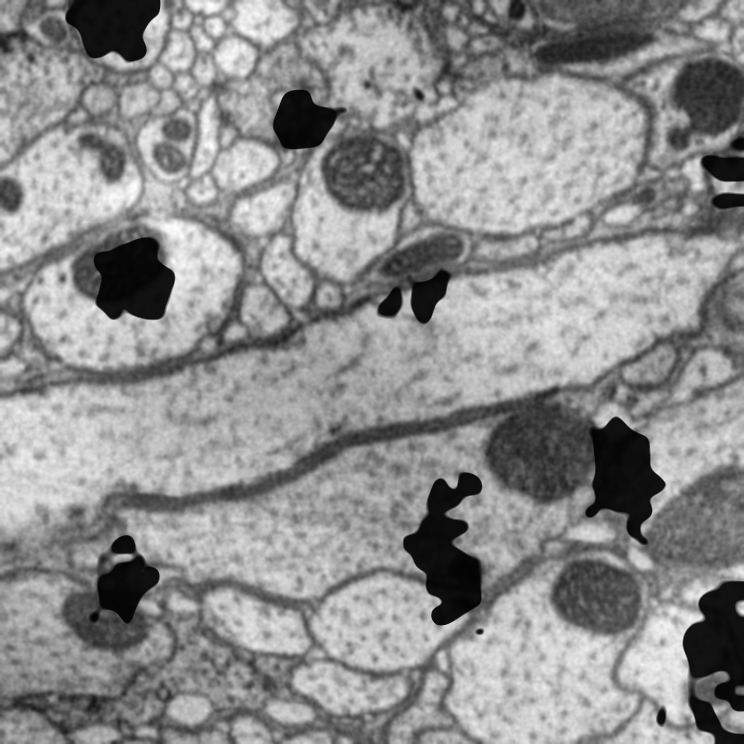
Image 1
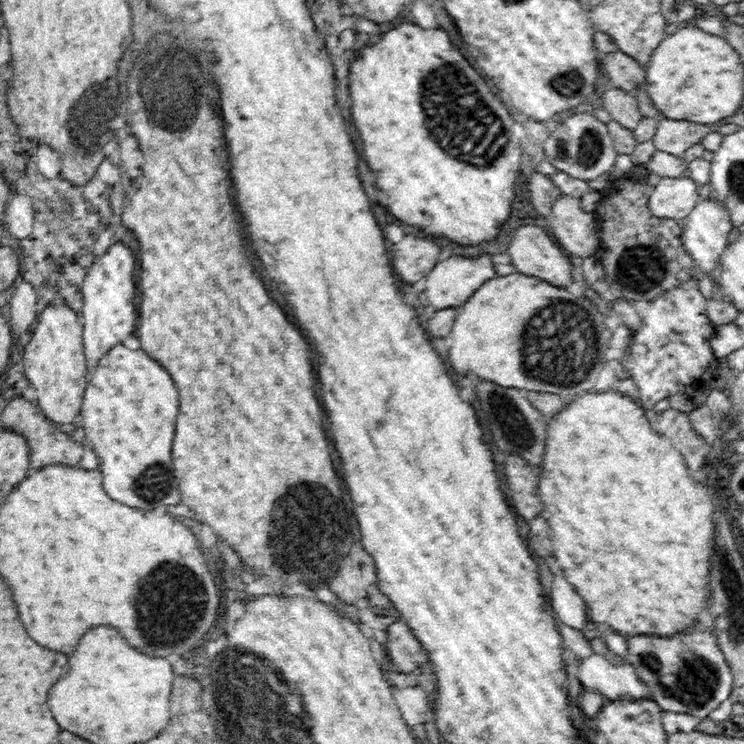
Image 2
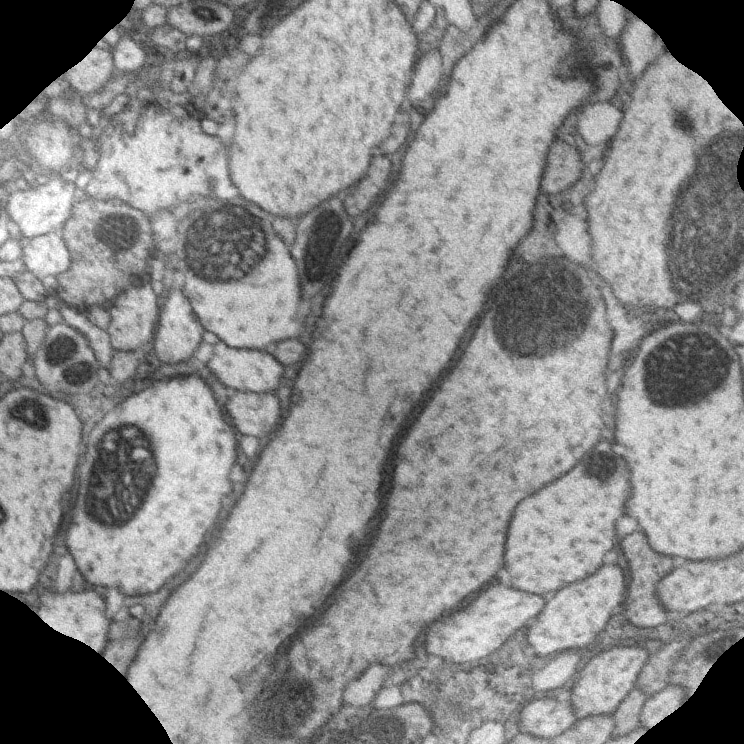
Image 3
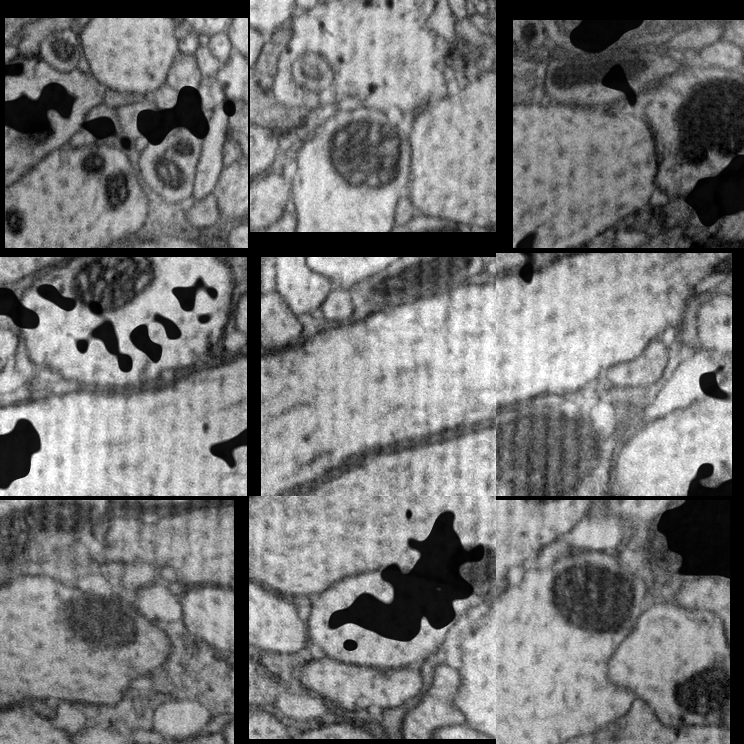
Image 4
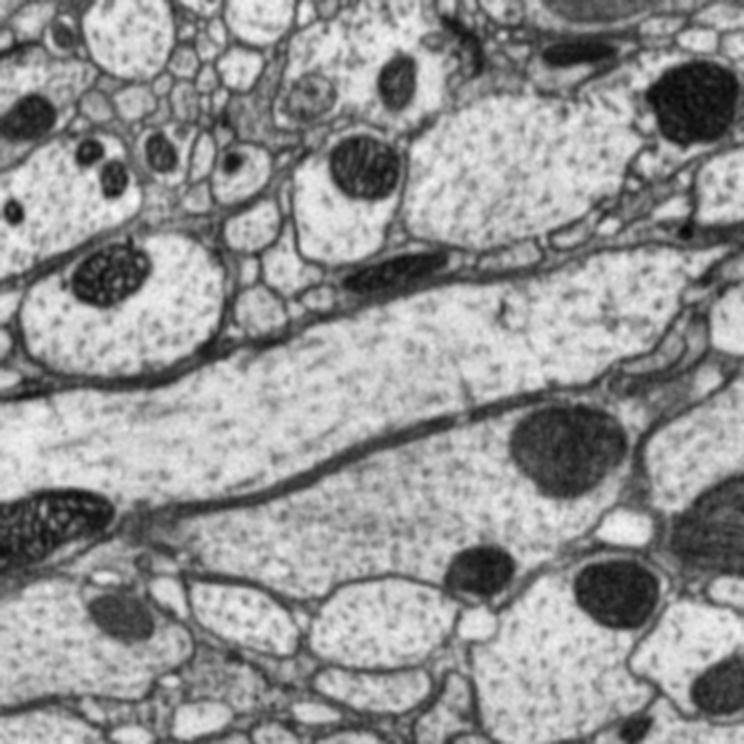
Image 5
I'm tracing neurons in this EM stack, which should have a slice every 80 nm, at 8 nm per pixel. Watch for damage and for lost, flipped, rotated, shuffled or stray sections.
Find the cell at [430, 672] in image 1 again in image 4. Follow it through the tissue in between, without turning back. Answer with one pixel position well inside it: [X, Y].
[439, 708]

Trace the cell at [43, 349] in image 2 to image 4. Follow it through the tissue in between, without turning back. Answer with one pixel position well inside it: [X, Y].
[355, 687]

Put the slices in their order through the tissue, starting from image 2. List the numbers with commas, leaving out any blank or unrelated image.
2, 3, 1, 4, 5

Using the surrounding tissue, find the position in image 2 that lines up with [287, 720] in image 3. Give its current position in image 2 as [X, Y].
[161, 83]

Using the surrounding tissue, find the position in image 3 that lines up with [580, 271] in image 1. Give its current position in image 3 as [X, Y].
[440, 151]

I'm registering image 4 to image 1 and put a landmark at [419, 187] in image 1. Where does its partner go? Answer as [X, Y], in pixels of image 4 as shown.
[421, 171]

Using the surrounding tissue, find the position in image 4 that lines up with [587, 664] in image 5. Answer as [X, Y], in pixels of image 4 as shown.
[572, 667]

